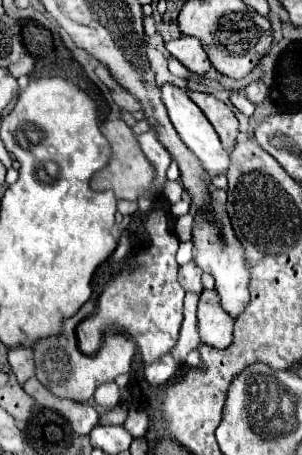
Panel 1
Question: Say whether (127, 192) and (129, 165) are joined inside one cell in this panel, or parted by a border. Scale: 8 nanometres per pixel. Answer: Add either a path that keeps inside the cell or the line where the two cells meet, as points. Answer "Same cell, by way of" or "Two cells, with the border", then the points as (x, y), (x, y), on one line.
Same cell, by way of (130, 179)

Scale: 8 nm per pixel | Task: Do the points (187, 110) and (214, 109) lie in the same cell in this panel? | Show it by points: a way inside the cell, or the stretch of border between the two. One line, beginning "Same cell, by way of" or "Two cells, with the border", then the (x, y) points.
Two cells, with the border (187, 92), (191, 100), (194, 100), (195, 104), (201, 108), (207, 120), (211, 122), (212, 127), (217, 131), (223, 148), (230, 153)

